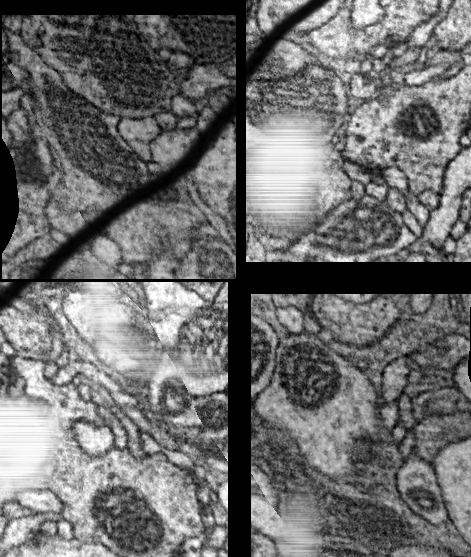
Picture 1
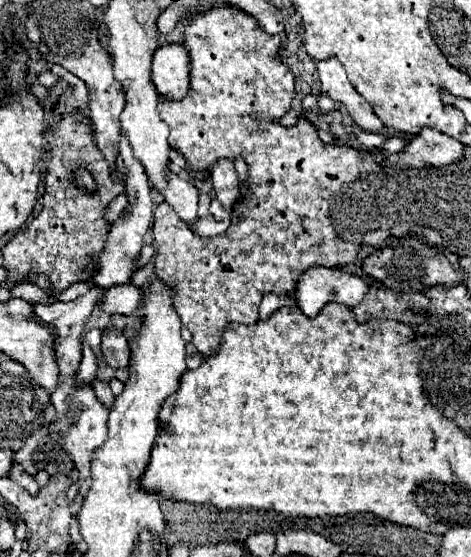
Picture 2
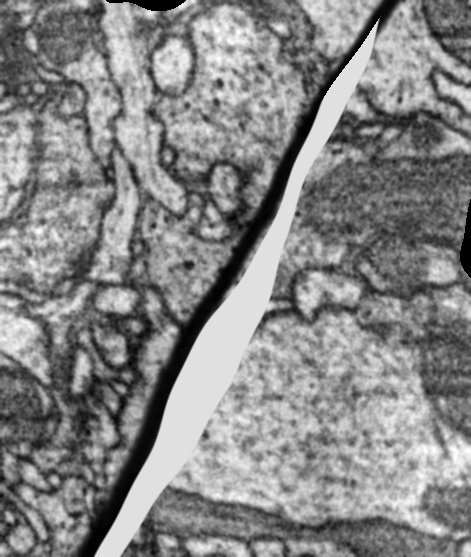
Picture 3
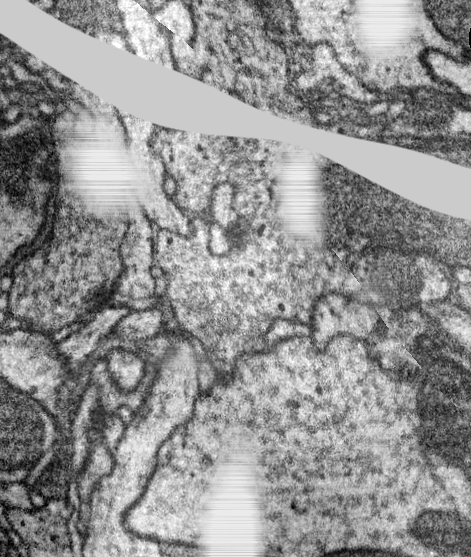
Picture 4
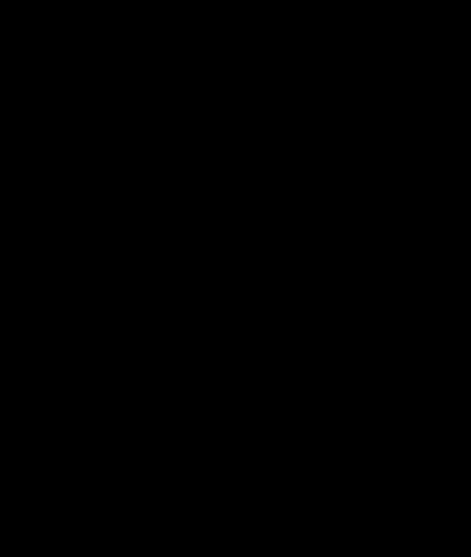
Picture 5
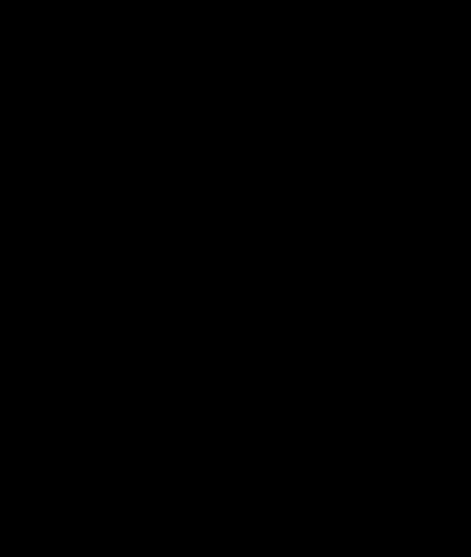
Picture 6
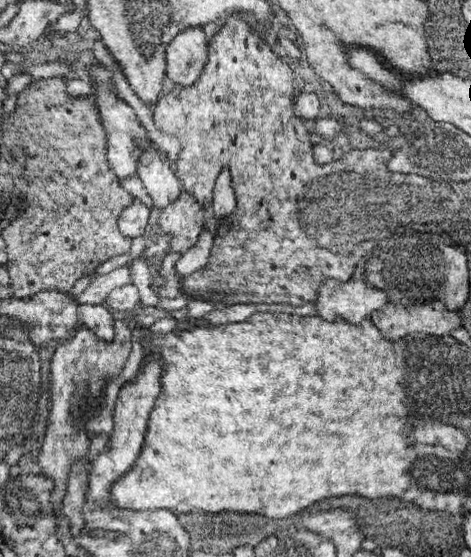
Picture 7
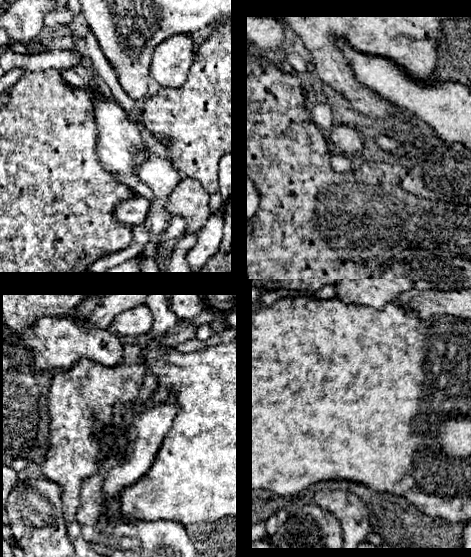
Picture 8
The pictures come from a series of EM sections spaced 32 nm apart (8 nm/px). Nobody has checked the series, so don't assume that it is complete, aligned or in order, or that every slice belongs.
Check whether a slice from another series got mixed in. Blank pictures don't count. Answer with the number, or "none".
1

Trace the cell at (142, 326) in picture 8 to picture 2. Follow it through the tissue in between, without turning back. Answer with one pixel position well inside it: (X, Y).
(122, 299)

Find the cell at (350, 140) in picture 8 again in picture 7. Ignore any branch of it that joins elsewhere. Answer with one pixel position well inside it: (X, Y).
(330, 129)

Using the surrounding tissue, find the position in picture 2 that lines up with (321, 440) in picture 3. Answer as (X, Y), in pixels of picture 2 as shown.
(311, 432)

